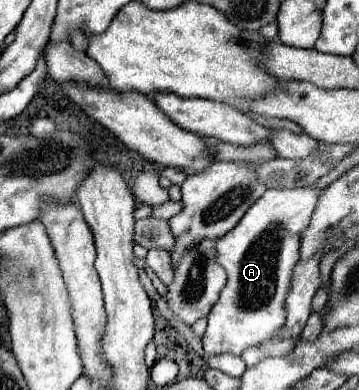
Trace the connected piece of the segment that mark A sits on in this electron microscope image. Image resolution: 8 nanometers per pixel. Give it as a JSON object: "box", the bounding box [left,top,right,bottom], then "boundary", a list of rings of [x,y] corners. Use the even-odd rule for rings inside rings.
{"box":[203,188,319,356],"boundary":[[[293,188],[293,190],[267,190],[239,220],[239,224],[221,236],[215,244],[215,260],[227,270],[227,284],[213,310],[209,312],[203,350],[207,354],[235,354],[241,356],[249,346],[273,338],[285,326],[285,298],[291,290],[293,266],[299,262],[299,234],[311,220],[311,212],[319,198],[319,190]]]}

